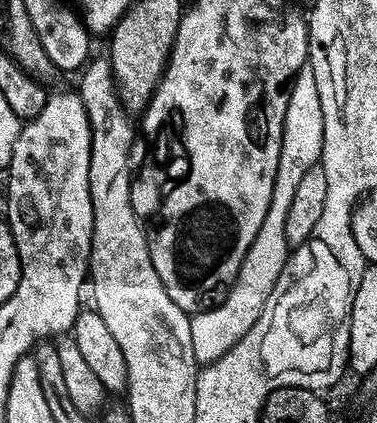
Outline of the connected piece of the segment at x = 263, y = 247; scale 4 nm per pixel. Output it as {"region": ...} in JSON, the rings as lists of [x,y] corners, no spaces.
{"region":[[[308,65],[295,74],[295,81],[291,85],[281,137],[281,157],[277,161],[277,177],[273,181],[269,213],[265,213],[265,221],[261,221],[261,229],[257,229],[257,237],[253,237],[253,245],[249,245],[249,253],[245,253],[245,261],[241,261],[241,269],[222,302],[209,311],[191,316],[196,364],[211,364],[223,354],[229,353],[261,317],[261,311],[265,308],[289,256],[289,244],[285,241],[285,217],[289,213],[293,193],[297,190],[301,177],[305,177],[309,169],[320,166],[322,152],[321,93],[317,93],[317,77],[313,77],[313,69]]]}

